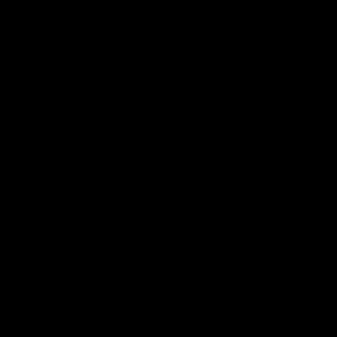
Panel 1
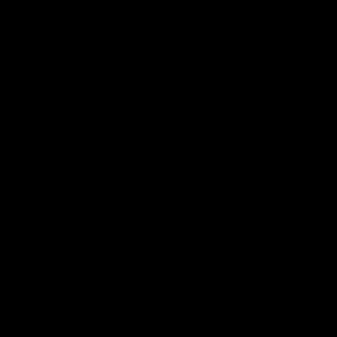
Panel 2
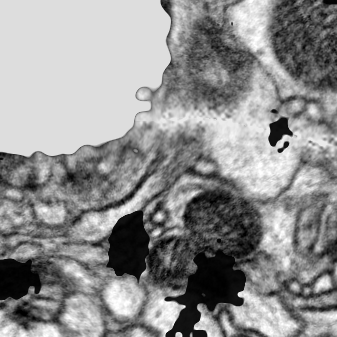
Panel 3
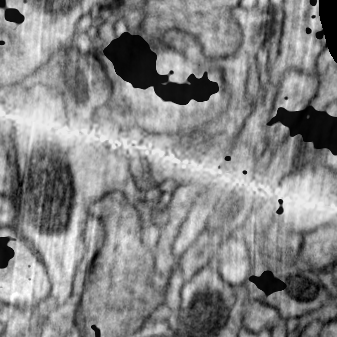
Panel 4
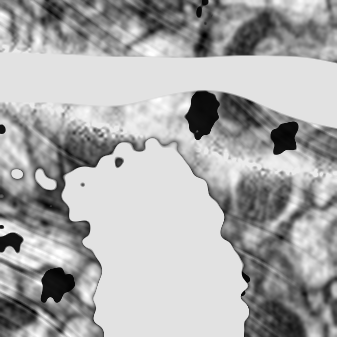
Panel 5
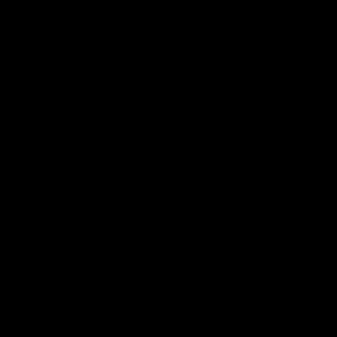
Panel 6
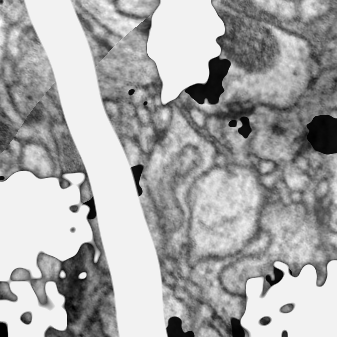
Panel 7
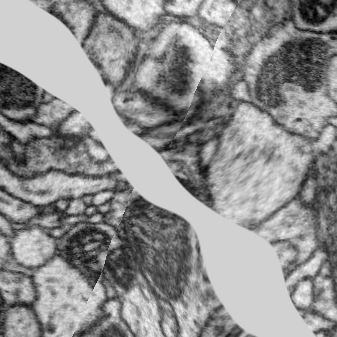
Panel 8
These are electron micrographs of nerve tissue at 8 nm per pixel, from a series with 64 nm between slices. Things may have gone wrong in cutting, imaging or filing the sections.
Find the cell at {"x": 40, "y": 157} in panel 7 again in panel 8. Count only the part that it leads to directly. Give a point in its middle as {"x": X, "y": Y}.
{"x": 32, "y": 246}

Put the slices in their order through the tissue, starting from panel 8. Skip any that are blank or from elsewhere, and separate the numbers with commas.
8, 3, 5, 4, 7

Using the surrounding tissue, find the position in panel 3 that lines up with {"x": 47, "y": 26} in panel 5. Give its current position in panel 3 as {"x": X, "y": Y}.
{"x": 327, "y": 267}

